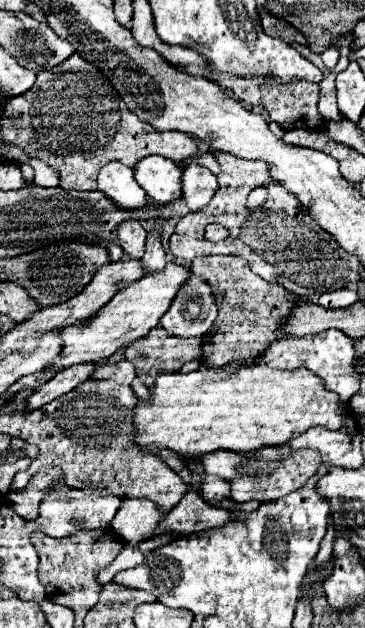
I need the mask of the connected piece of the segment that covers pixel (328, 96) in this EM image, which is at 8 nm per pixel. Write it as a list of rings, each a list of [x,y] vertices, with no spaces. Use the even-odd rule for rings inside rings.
[[[332,70],[331,74],[327,78],[321,80],[319,88],[319,102],[317,102],[317,108],[319,108],[319,114],[325,118],[325,120],[341,120],[339,116],[339,108],[337,108],[336,99],[336,84],[335,79],[337,72]]]

